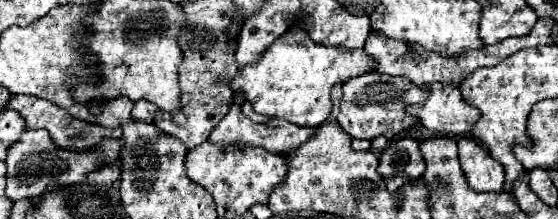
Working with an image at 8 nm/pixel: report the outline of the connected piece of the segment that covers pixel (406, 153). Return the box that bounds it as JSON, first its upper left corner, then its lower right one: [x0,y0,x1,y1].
[380,138,426,190]

